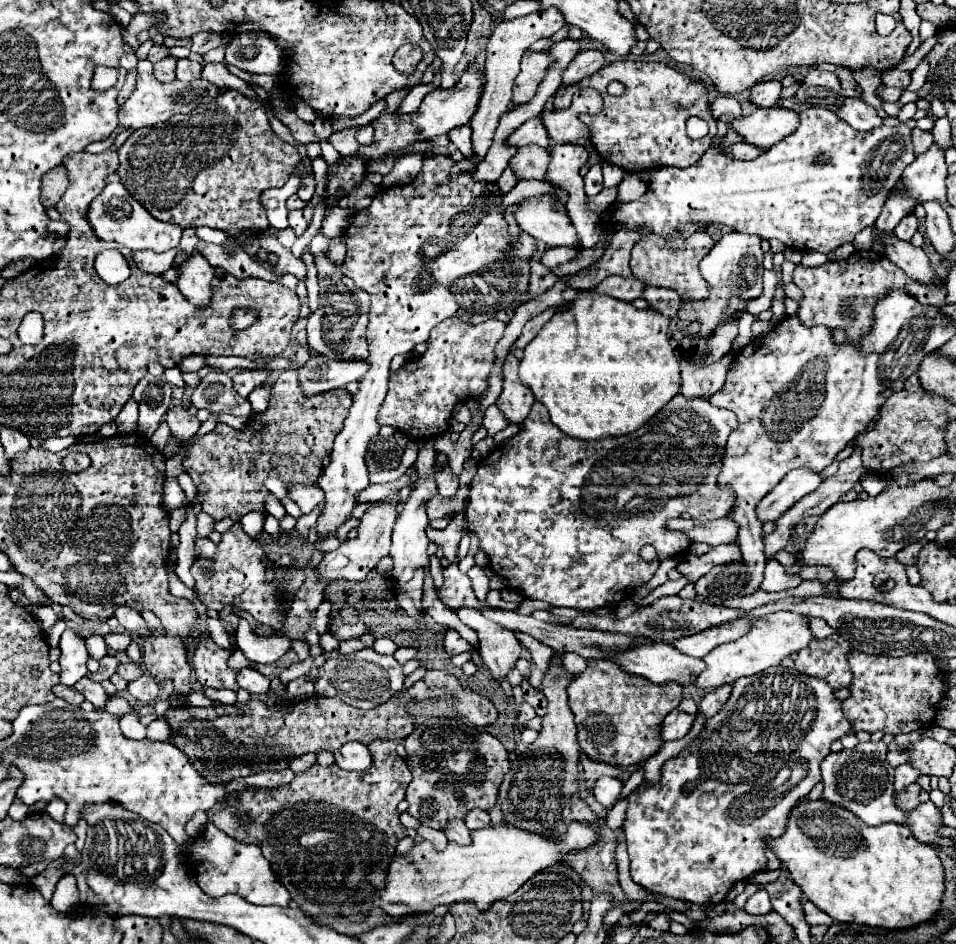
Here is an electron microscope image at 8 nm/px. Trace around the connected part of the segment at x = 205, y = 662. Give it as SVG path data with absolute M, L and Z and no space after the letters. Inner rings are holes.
M199 632L199 634L201 634L201 642L195 646L195 652L193 652L193 668L195 668L197 680L203 686L237 690L239 688L235 682L237 672L227 666L231 650L219 648L213 640L209 640L207 632Z

